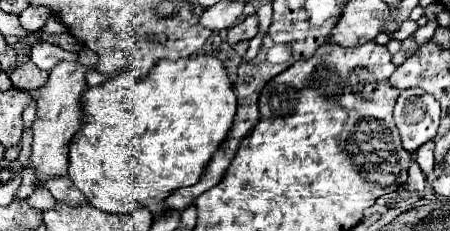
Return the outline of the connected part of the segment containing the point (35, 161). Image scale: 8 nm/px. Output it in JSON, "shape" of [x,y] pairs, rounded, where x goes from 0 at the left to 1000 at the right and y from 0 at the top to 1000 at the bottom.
{"shape":[[[133,264],[116,307],[111,342],[98,377],[71,394],[67,411],[84,437],[84,489],[80,524],[71,541],[76,558],[76,619],[71,619],[71,671],[62,697],[62,723],[76,732],[80,801],[98,801],[98,784],[116,766],[142,766],[151,758],[151,636],[156,602],[182,541],[182,481],[178,481],[178,403],[191,385],[191,325],[196,290],[160,264]]]}

